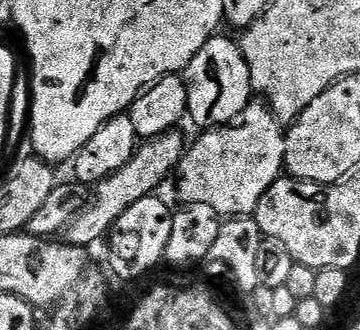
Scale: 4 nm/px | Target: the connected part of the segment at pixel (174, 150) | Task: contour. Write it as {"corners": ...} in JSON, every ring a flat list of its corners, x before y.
{"corners":[[174,129,153,139,144,140,127,165,118,173,105,178,103,182,94,186,95,195,74,215,65,230,66,242,74,246,88,247,96,240,104,238,123,212,147,195,154,194,161,183,161,167,175,169,187,149,180,130]]}

